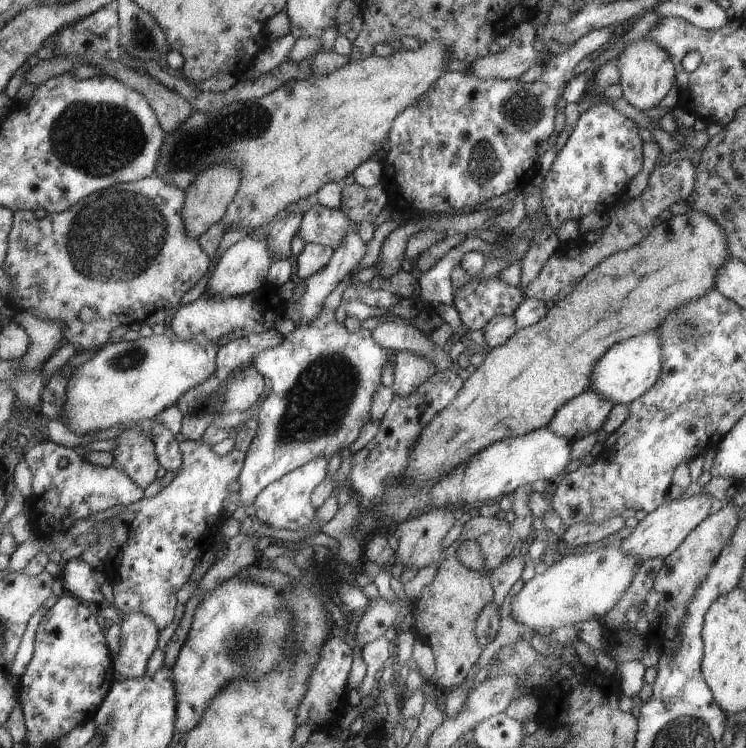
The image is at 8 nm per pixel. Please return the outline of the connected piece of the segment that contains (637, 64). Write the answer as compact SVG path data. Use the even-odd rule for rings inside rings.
M634 40L630 42L620 54L615 58L621 63L622 96L628 104L635 106L642 112L648 112L658 107L658 104L667 96L673 86L677 86L676 64L667 50L652 40Z

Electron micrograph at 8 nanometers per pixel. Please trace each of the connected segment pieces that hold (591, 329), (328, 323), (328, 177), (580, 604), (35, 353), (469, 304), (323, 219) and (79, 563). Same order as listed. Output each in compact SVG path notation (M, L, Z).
M690 209L686 214L670 216L663 222L655 223L643 243L635 244L628 250L617 252L605 258L600 264L592 268L588 274L582 277L580 284L574 284L574 290L572 290L570 294L566 294L565 291L563 295L555 299L554 306L547 309L544 318L542 318L540 322L536 322L534 326L528 326L528 328L524 328L524 330L517 330L516 334L511 336L502 346L498 346L498 348L493 348L487 352L482 364L480 364L478 368L475 368L472 374L468 376L468 379L464 381L460 392L458 392L458 396L456 396L442 412L438 412L428 426L425 426L421 438L417 444L414 445L413 452L408 460L407 473L409 474L409 478L413 479L418 486L432 486L432 484L436 484L438 480L442 480L442 476L446 476L446 474L452 472L454 468L458 468L458 466L470 462L476 454L481 453L484 449L493 445L494 442L528 434L534 430L548 427L553 417L556 416L557 410L560 409L562 405L565 405L566 402L572 401L573 398L576 398L579 394L585 393L590 389L593 370L596 368L596 364L600 361L600 358L604 356L604 352L608 352L616 342L620 342L620 340L624 340L624 338L632 338L632 336L642 334L642 332L658 330L658 326L662 324L662 320L664 320L670 312L674 312L676 308L684 306L686 302L704 297L705 293L709 293L710 290L714 289L718 269L726 265L726 262L728 262L730 258L728 235L725 233L725 230L722 230L721 226L718 226L717 222L714 222L713 218L706 216L706 214Z
M323 308L314 321L300 323L294 332L284 335L280 344L262 350L251 363L234 368L234 372L253 369L272 380L269 395L256 414L257 436L238 477L240 505L252 505L268 485L314 458L330 460L340 448L350 446L362 424L368 422L372 396L380 386L382 366L390 352L372 338L371 330L350 332L336 320L334 312Z
M421 42L417 50L398 50L388 58L371 54L366 60L348 62L326 76L309 76L304 80L291 80L270 94L247 101L238 101L216 110L194 110L174 132L165 135L157 169L152 176L165 179L187 191L208 166L234 162L242 171L241 188L230 202L220 226L224 232L236 228L256 230L272 224L274 216L302 198L312 197L326 183L344 180L363 162L368 161L389 138L393 121L422 96L445 74L448 66L446 46L442 42Z
M614 544L581 555L558 557L557 561L541 574L536 573L528 582L524 583L520 592L512 597L511 616L515 622L525 625L526 628L545 628L553 631L568 625L577 625L578 622L599 620L612 610L621 600L626 590L636 576L642 562L630 554L626 554L620 546Z
M15 312L11 320L20 324L28 333L28 350L20 359L22 372L32 372L42 368L52 354L61 346L64 338L64 326L60 322L40 320L30 312Z
M498 274L487 280L471 280L466 283L455 294L455 307L460 315L463 330L482 330L494 317L513 316L518 306L525 300L524 291L501 280Z
M313 202L312 208L303 214L298 236L306 243L319 244L338 250L350 234L353 222L338 208L330 208Z
M81 557L68 560L62 574L59 576L64 591L73 594L82 602L90 602L91 605L102 607L104 598L96 576L94 576L96 571L90 564L84 562Z

